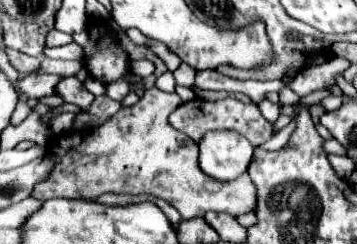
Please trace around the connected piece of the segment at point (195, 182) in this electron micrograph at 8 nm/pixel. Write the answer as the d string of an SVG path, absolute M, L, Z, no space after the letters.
M151 87L149 91L145 91L145 95L139 99L137 105L123 107L101 127L55 137L47 145L47 153L53 157L53 169L49 177L45 177L43 181L35 185L31 197L45 201L51 197L97 199L99 195L109 193L109 191L131 193L131 195L147 193L147 195L161 197L167 203L171 203L181 213L183 219L203 217L207 211L223 211L235 217L247 211L255 211L255 187L251 179L247 179L247 173L239 175L239 179L233 179L229 183L215 183L215 179L207 179L207 175L199 171L197 143L169 125L169 115L175 107L179 107L179 103L181 99L177 93L163 93L157 87Z

